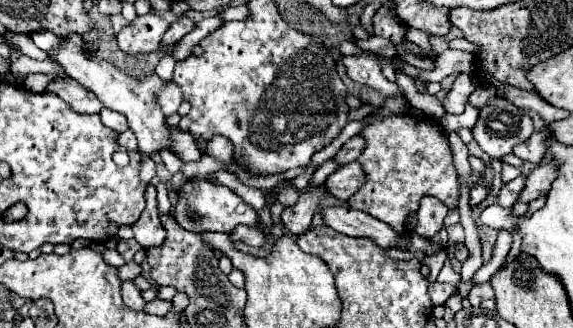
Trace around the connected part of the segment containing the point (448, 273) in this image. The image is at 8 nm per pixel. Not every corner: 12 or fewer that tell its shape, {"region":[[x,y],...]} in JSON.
{"region":[[449,260],[441,269],[439,275],[446,283],[451,283],[456,287],[461,276],[456,273]]}

